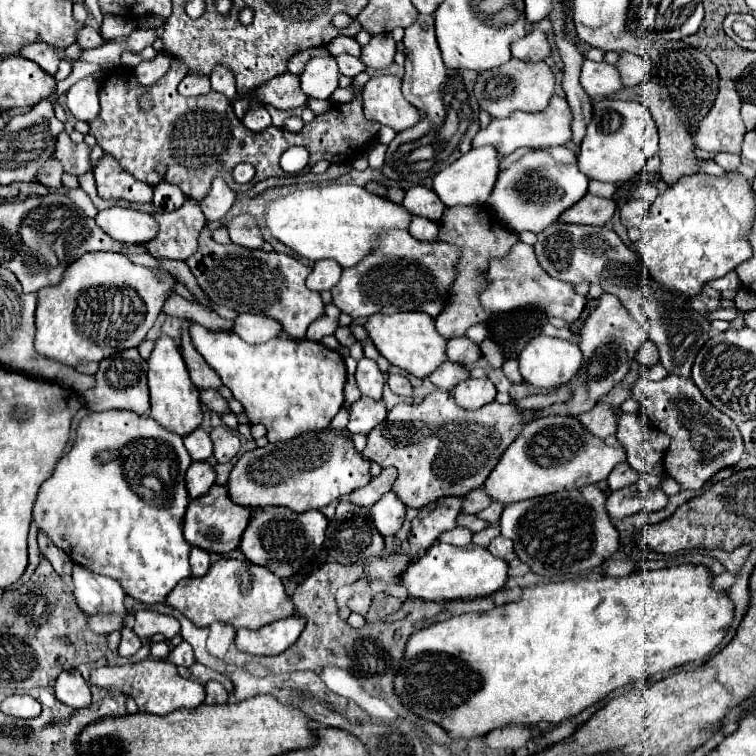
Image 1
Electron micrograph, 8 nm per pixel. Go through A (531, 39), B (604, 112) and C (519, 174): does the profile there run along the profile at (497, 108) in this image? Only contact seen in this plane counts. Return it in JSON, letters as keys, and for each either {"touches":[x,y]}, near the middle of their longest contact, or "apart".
{"A":{"touches":[526,61]},"B":"apart","C":"apart"}

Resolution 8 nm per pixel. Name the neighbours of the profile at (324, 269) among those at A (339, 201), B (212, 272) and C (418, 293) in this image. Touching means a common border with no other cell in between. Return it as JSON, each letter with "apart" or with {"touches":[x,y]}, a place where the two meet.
{"A":{"touches":[332,259]},"B":{"touches":[308,287]},"C":{"touches":[338,280]}}

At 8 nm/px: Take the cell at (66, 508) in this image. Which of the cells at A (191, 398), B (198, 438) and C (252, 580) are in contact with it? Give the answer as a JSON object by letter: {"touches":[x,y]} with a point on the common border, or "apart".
{"A":{"touches":[164,426]},"B":{"touches":[186,449]},"C":{"touches":[175,585]}}

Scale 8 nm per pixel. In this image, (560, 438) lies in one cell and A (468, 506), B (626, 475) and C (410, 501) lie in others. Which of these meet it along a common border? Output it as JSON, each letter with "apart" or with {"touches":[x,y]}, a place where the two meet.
{"A":{"touches":[487,493]},"B":{"touches":[614,468]},"C":{"touches":[503,453]}}

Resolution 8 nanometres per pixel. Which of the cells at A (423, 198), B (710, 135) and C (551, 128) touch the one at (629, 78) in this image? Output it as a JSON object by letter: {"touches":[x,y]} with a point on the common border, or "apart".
{"A":"apart","B":"apart","C":"apart"}

